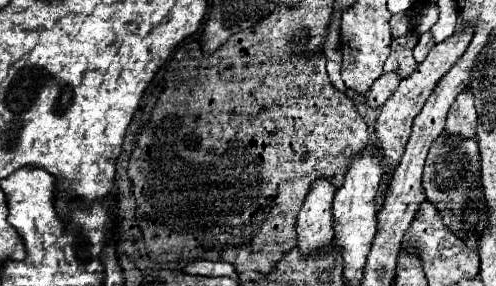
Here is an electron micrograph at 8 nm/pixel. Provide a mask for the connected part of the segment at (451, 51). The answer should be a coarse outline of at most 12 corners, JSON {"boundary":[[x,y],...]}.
{"boundary":[[455,32],[401,80],[375,124],[377,148],[397,166],[411,122],[471,36]]}

